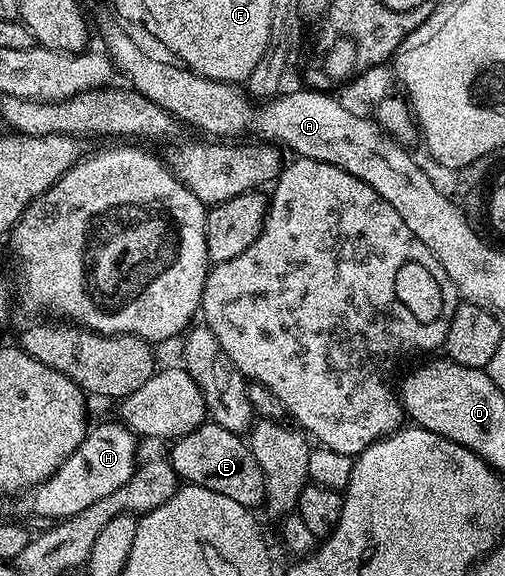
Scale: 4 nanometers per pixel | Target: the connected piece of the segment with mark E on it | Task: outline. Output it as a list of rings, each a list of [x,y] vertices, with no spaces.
[[[205,423],[184,437],[175,438],[170,448],[170,460],[181,482],[206,487],[206,491],[218,491],[218,495],[226,495],[234,499],[234,503],[242,503],[242,507],[253,511],[265,504],[263,473],[241,434]]]

